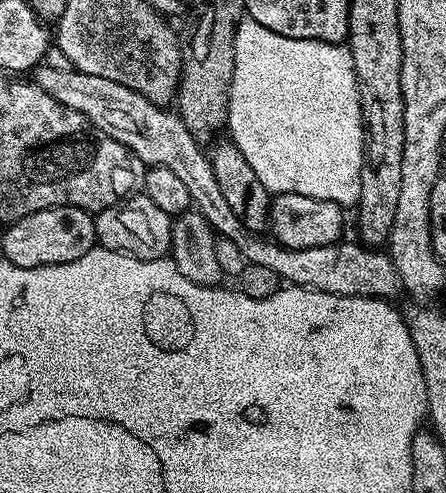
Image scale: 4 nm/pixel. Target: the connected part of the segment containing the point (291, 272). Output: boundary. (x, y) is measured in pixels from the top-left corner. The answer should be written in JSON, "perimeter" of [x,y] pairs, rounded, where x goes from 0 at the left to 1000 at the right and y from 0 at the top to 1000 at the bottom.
{"perimeter":[[[92,128],[81,134],[76,170],[94,176],[94,185],[103,185],[103,193],[112,193],[117,201],[130,201],[139,217],[157,217],[193,233],[193,241],[213,262],[274,290],[274,298],[289,302],[325,337],[352,335],[390,347],[390,355],[406,359],[408,371],[417,371],[426,385],[430,416],[448,430],[442,434],[464,448],[491,479],[516,485],[540,509],[554,535],[605,542],[605,550],[628,560],[630,572],[655,582],[704,586],[711,594],[854,606],[888,606],[879,602],[899,600],[897,560],[868,511],[836,509],[796,487],[780,489],[783,485],[731,501],[643,505],[617,487],[590,489],[590,479],[563,473],[534,444],[534,436],[516,428],[516,412],[498,404],[489,363],[480,363],[473,325],[460,304],[457,310],[448,304],[455,302],[451,288],[426,274],[401,227],[386,223],[383,229],[383,219],[350,213],[309,185],[274,168],[229,160],[229,152],[193,152],[159,136],[132,140],[126,132],[108,130]]]}

